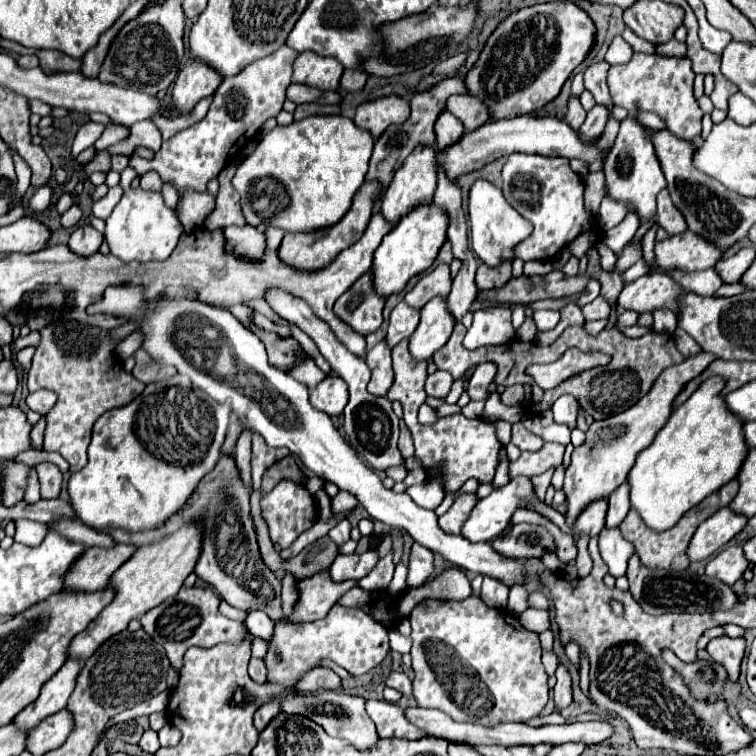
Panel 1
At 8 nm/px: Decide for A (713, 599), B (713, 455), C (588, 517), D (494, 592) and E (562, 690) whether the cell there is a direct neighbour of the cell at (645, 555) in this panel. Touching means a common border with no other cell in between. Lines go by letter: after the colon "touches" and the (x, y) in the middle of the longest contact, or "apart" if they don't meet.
A: touches (657, 568)
B: touches (682, 515)
C: apart
D: apart
E: apart

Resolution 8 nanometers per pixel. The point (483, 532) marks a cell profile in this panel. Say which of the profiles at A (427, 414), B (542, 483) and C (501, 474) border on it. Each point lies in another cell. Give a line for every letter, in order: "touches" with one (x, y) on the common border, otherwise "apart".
A: apart
B: touches (535, 490)
C: touches (503, 485)

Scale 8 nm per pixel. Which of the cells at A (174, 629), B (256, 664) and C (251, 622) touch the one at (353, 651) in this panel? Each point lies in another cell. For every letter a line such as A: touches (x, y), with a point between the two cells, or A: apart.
A: touches (266, 649)
B: touches (266, 669)
C: touches (272, 631)

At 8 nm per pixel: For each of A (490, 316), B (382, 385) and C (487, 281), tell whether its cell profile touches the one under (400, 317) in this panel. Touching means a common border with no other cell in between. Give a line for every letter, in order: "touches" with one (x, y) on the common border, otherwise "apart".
A: apart
B: touches (387, 343)
C: apart

